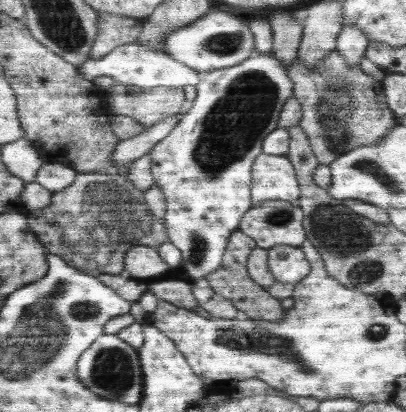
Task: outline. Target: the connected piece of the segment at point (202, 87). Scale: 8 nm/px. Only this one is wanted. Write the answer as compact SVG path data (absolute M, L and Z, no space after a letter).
M253 54L249 59L240 63L238 66L224 67L211 70L202 77L197 85L197 96L193 103L188 104L184 115L178 122L178 125L162 141L156 143L151 149L151 172L154 177L154 186L160 187L164 192L167 210L163 217L164 227L168 236L168 241L175 245L181 251L182 263L179 269L187 276L191 284L204 282L205 277L216 271L222 263L223 253L226 251L230 234L238 230L242 216L251 208L251 174L254 160L261 154L263 139L276 128L279 127L279 116L284 107L286 99L293 96L291 79L288 77L290 68L286 68L284 63L276 60L274 54Z

